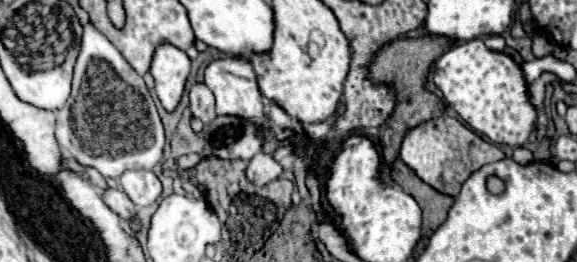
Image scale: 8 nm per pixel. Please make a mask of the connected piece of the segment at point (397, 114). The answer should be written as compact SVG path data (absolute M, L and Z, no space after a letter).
M425 34L421 38L397 38L391 44L387 44L383 50L379 50L379 54L375 56L375 60L371 64L371 80L387 82L393 88L393 92L397 94L395 112L381 126L381 146L383 146L385 162L391 164L397 158L399 148L401 148L401 140L407 130L415 128L423 120L431 120L433 116L439 116L445 112L443 102L435 94L431 94L429 90L425 90L425 82L427 82L427 74L431 70L431 64L443 52L447 52L453 44L455 44L453 40L445 40L445 36L433 36L433 34Z

